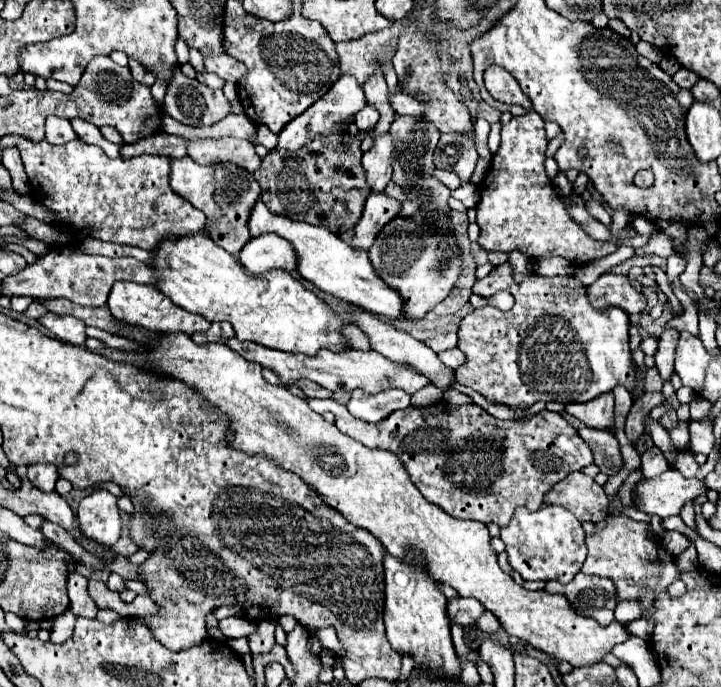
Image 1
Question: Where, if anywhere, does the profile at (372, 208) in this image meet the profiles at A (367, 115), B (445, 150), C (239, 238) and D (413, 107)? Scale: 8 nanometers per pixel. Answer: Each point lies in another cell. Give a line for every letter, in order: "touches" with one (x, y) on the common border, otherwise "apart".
A: apart
B: apart
C: apart
D: apart

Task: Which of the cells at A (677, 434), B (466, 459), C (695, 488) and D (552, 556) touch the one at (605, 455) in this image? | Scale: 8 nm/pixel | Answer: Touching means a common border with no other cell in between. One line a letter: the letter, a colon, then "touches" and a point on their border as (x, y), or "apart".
A: apart
B: touches (587, 444)
C: apart
D: apart

